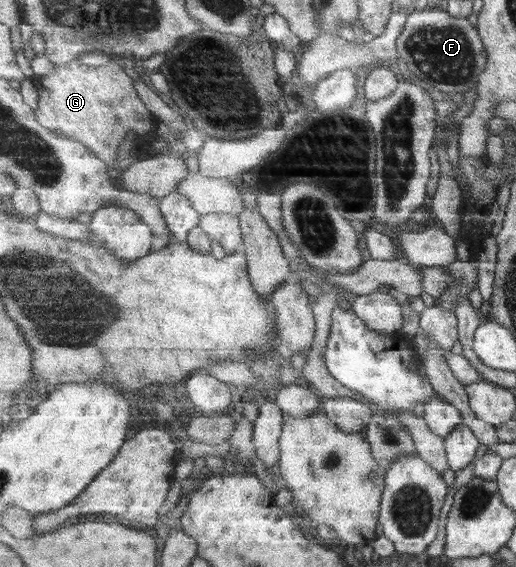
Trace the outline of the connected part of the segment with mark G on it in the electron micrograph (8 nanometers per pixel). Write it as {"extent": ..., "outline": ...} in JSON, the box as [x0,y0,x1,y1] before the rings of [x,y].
{"extent":[33,60,159,162],"outline":[[[113,60],[100,67],[87,67],[79,61],[59,65],[53,62],[53,73],[39,77],[41,81],[41,107],[33,112],[42,127],[84,143],[99,159],[106,162],[119,156],[119,147],[125,144],[129,131],[134,132],[134,139],[139,137],[155,137],[155,129],[159,119],[143,103],[136,91],[131,73],[127,73]]]}

